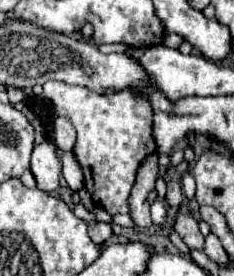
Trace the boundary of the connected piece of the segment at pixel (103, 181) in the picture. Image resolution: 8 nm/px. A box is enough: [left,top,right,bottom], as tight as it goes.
[44,82,156,214]

